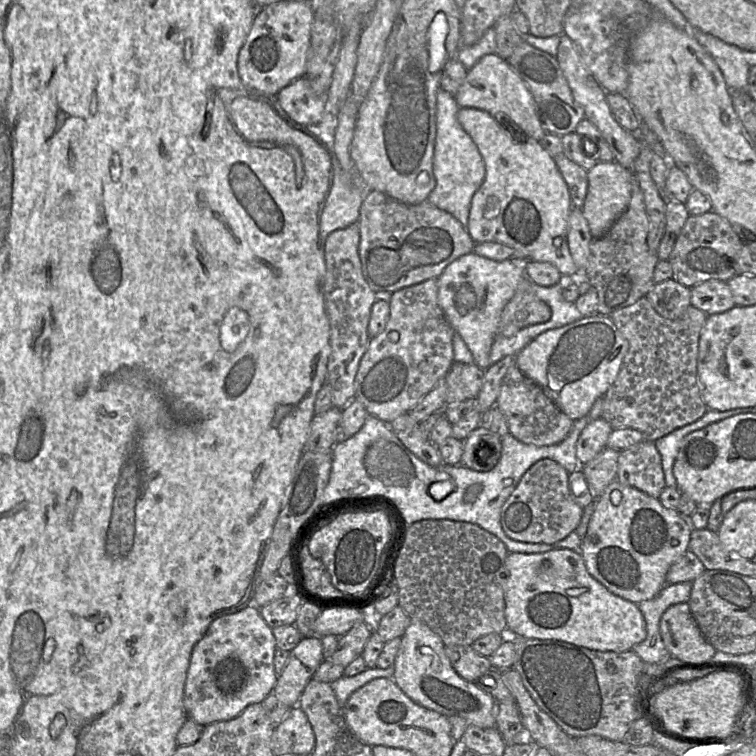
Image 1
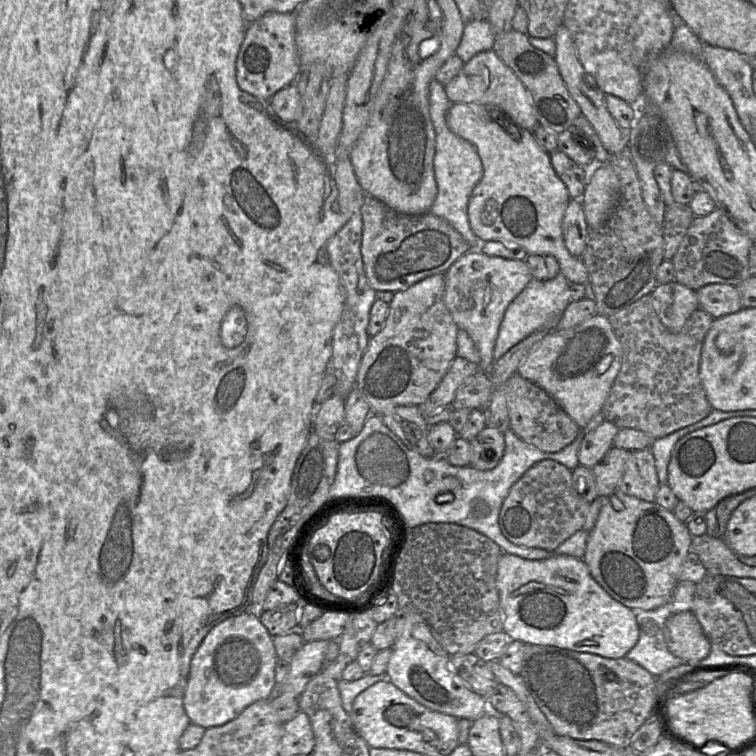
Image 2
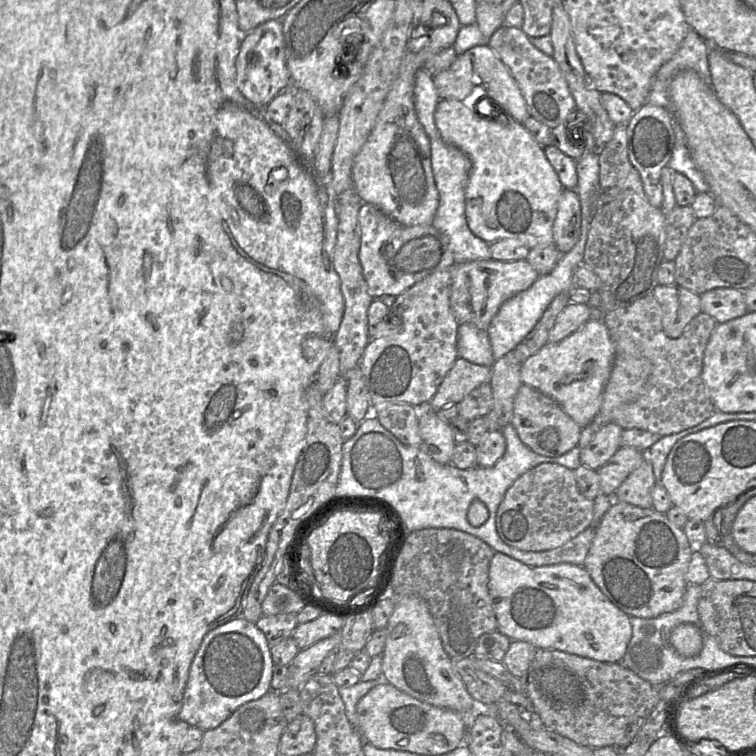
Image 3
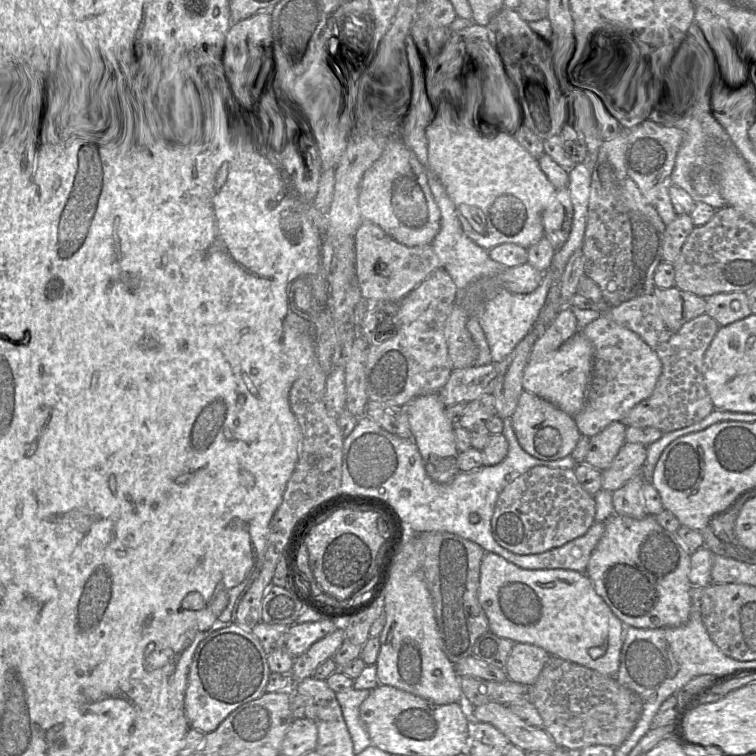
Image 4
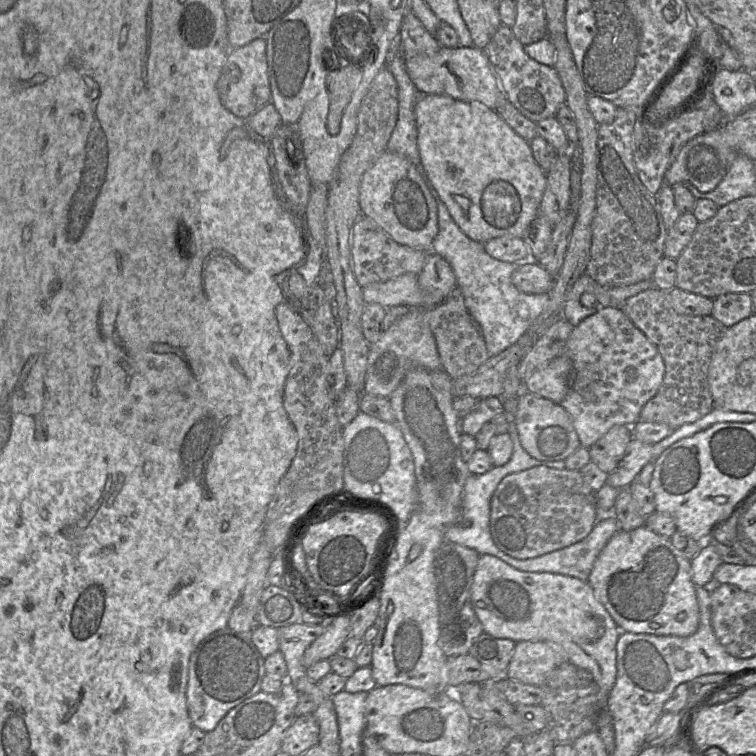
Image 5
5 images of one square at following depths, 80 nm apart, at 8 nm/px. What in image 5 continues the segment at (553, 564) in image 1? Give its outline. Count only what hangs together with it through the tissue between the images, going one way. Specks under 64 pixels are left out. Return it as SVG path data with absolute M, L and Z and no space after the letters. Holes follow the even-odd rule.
M490 554L479 557L470 588L470 600L483 631L495 638L519 641L543 641L560 648L567 660L593 676L604 692L610 693L617 675L617 625L604 606L596 600L587 581L549 572L520 571Z

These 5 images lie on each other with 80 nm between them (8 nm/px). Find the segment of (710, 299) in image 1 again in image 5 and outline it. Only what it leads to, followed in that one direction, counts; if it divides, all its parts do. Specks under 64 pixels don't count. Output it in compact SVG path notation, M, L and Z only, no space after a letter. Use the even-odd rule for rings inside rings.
M727 293L713 299L712 316L729 328L749 317L752 311L752 300L749 293Z

